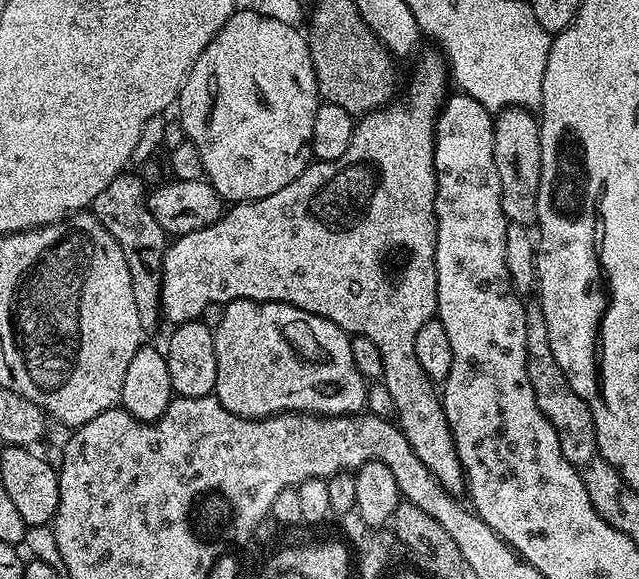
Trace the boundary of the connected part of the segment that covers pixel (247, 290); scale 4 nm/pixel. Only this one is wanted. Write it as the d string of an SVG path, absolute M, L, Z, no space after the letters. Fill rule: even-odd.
M434 52L422 62L422 67L418 70L418 83L410 90L410 99L407 102L391 101L382 107L381 110L373 110L370 114L361 115L357 119L352 140L348 143L348 148L344 151L344 156L340 160L331 162L311 161L292 184L284 184L280 192L272 192L272 196L264 196L255 202L233 203L223 213L216 224L208 224L208 228L200 228L196 232L177 235L167 245L166 253L162 256L162 318L170 321L170 324L180 322L192 322L203 317L202 310L209 306L217 307L219 304L235 302L236 300L252 300L253 302L283 302L292 304L304 312L312 312L332 320L341 330L353 336L363 334L380 348L380 356L384 360L384 372L381 381L386 384L388 391L392 394L392 404L395 405L396 425L404 432L408 444L416 452L419 460L432 472L432 476L438 478L438 483L444 487L447 494L455 496L461 495L464 490L464 479L462 476L462 465L460 456L456 452L456 444L452 440L450 425L446 419L446 413L442 407L442 400L435 383L420 368L420 360L416 360L416 332L424 328L424 324L432 317L435 317L438 308L438 293L436 292L436 236L438 235L438 225L434 215L434 201L438 195L438 185L434 175L434 124L443 101L442 85L448 82L448 74L444 69L444 59L441 53Z

